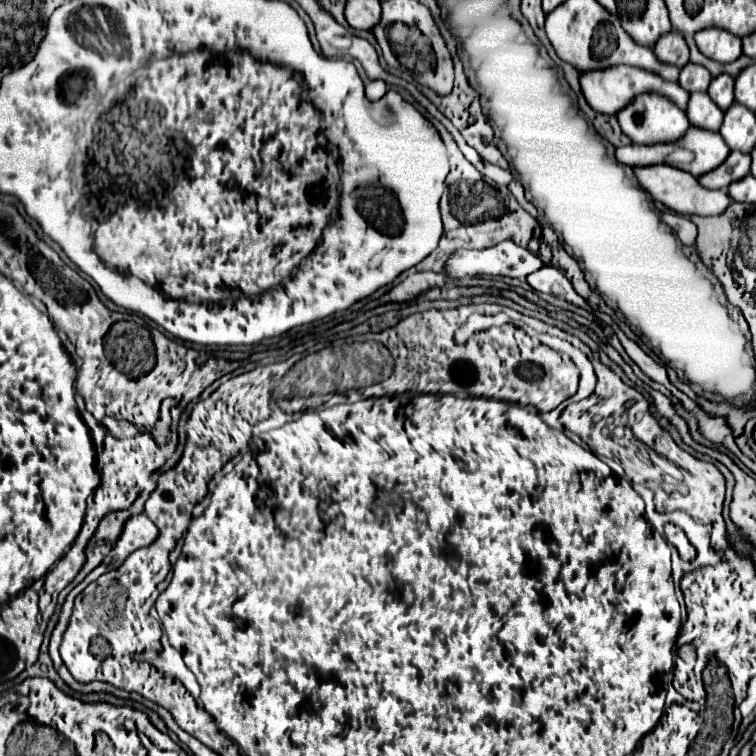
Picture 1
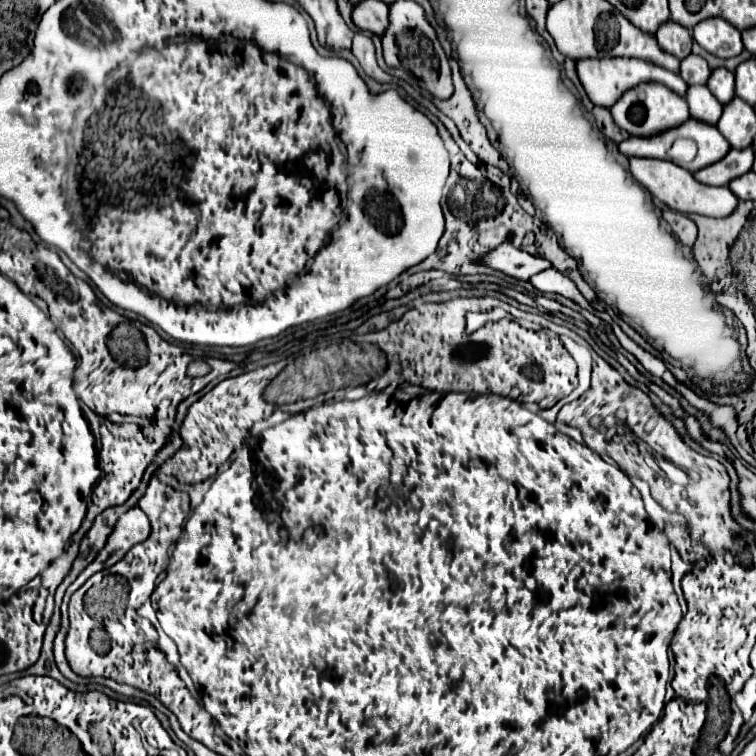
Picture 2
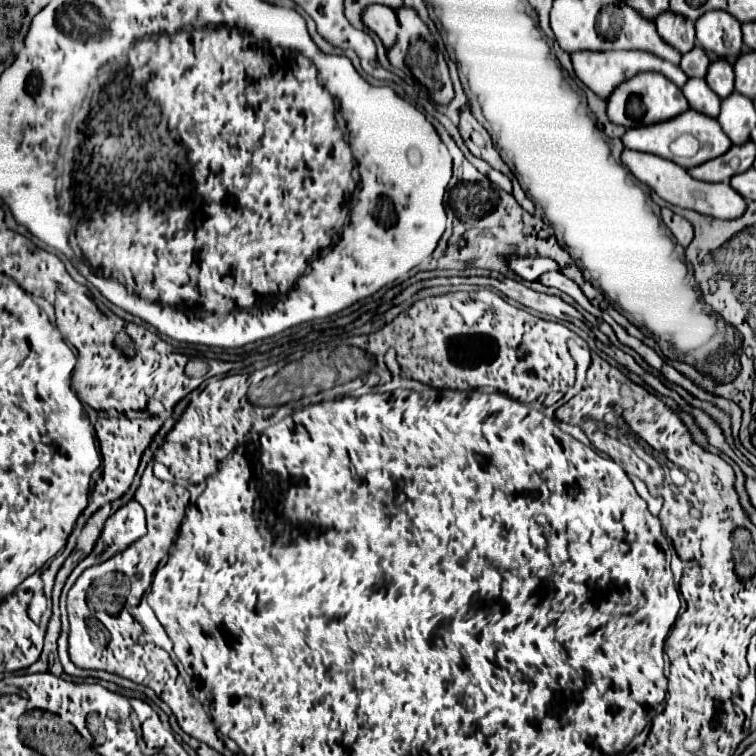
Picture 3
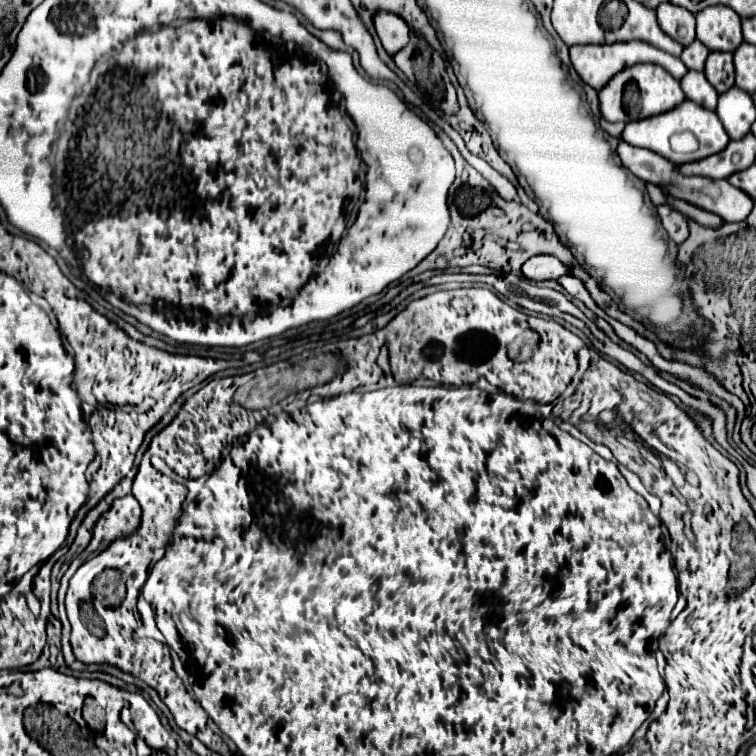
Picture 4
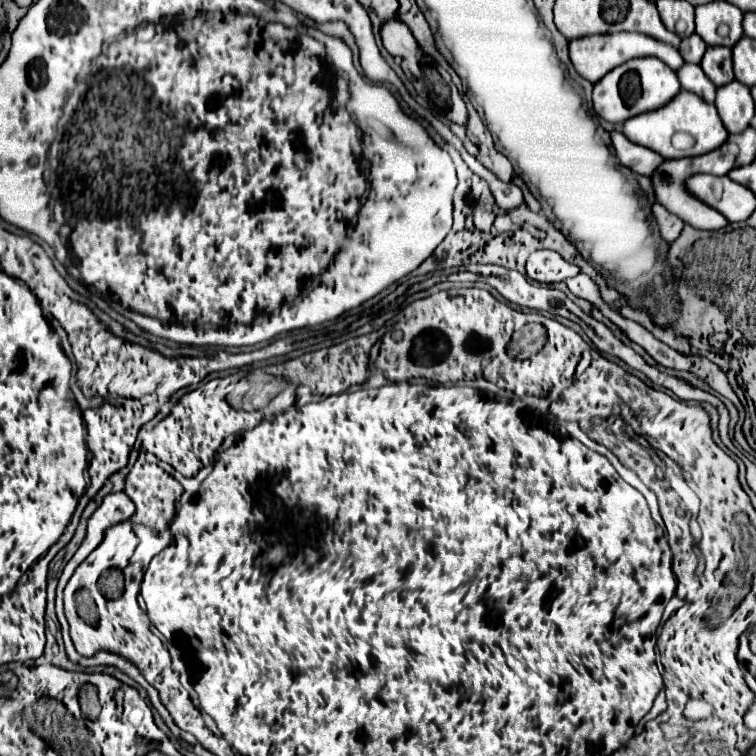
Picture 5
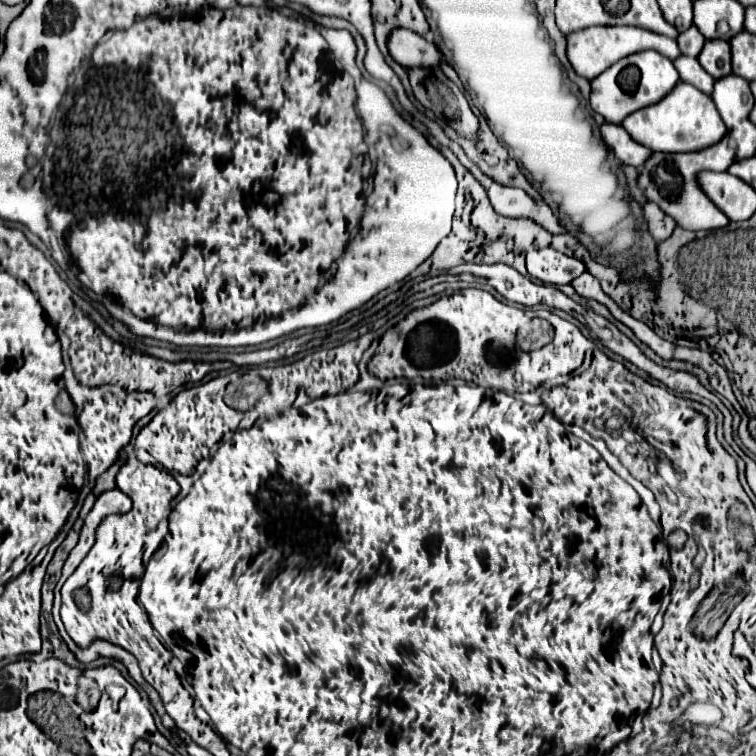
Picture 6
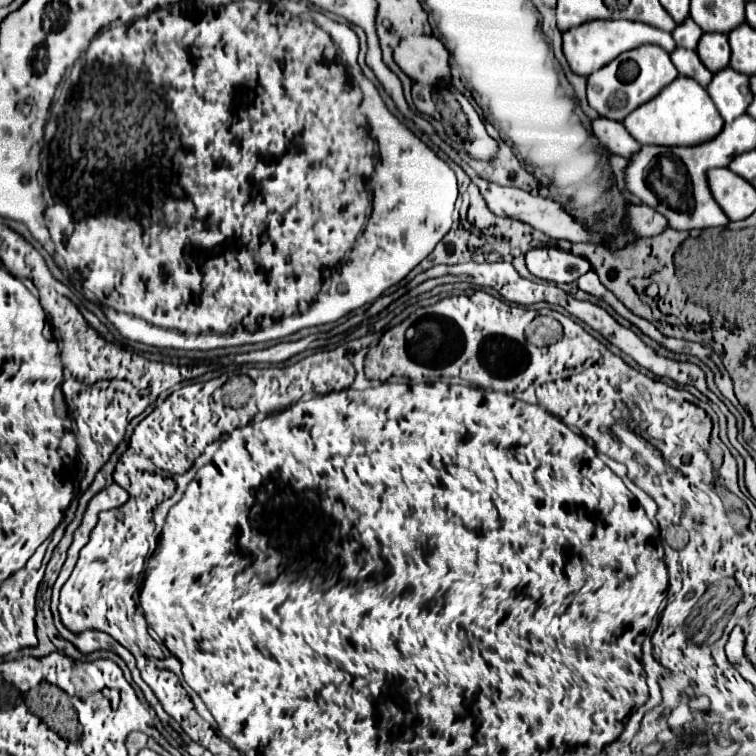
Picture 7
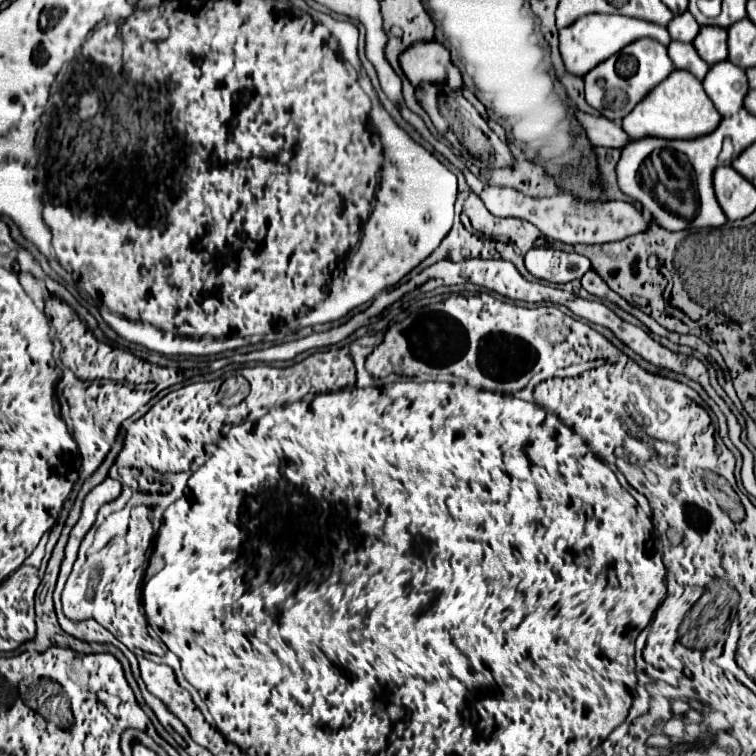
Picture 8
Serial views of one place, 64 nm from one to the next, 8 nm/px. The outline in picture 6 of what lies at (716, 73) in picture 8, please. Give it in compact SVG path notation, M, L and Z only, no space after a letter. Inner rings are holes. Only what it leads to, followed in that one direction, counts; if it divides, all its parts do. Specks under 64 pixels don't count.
M734 74L724 76L724 80L716 80L712 100L728 130L746 120L754 106L754 96L750 92L748 82L740 80Z

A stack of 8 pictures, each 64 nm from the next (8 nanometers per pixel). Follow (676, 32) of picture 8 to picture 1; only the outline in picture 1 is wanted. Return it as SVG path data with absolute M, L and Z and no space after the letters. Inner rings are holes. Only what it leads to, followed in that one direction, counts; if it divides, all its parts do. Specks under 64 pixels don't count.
M686 64L686 66L680 70L678 84L680 84L688 94L694 94L694 92L706 92L710 80L712 80L712 76L710 76L710 72L708 72L704 66Z

